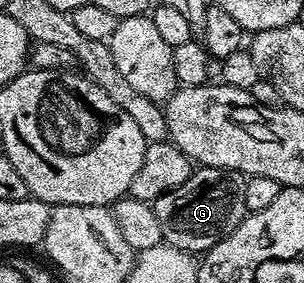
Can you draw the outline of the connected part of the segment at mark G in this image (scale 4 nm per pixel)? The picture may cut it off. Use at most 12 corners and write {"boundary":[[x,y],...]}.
{"boundary":[[200,166],[158,196],[160,237],[203,252],[249,213],[246,178]]}

